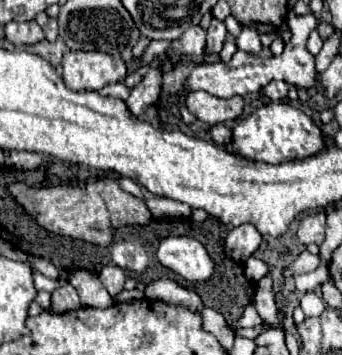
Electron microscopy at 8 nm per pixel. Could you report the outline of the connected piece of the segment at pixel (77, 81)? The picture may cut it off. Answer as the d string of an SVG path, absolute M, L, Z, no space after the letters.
M65 52L61 60L63 82L75 92L101 90L105 84L113 84L125 78L125 62L113 60L101 52Z

